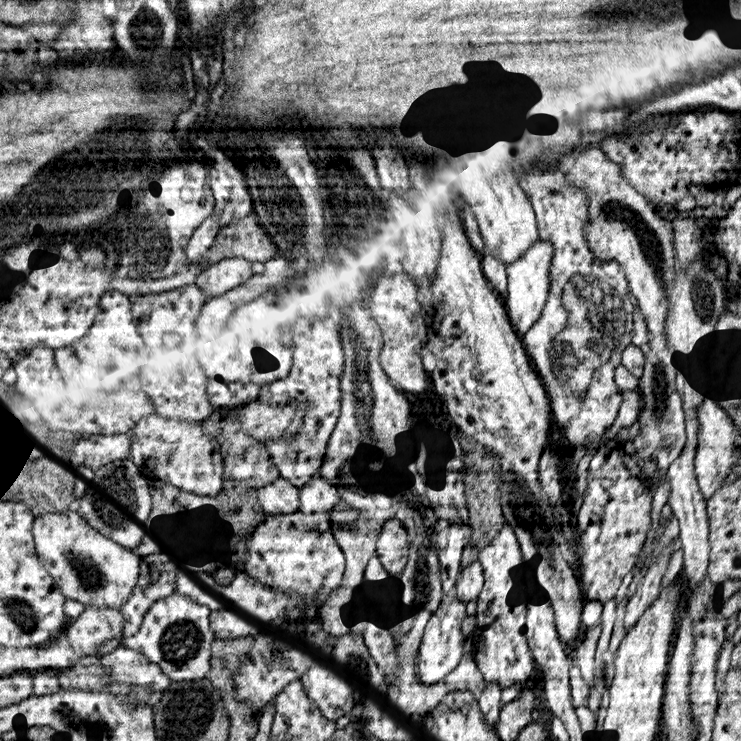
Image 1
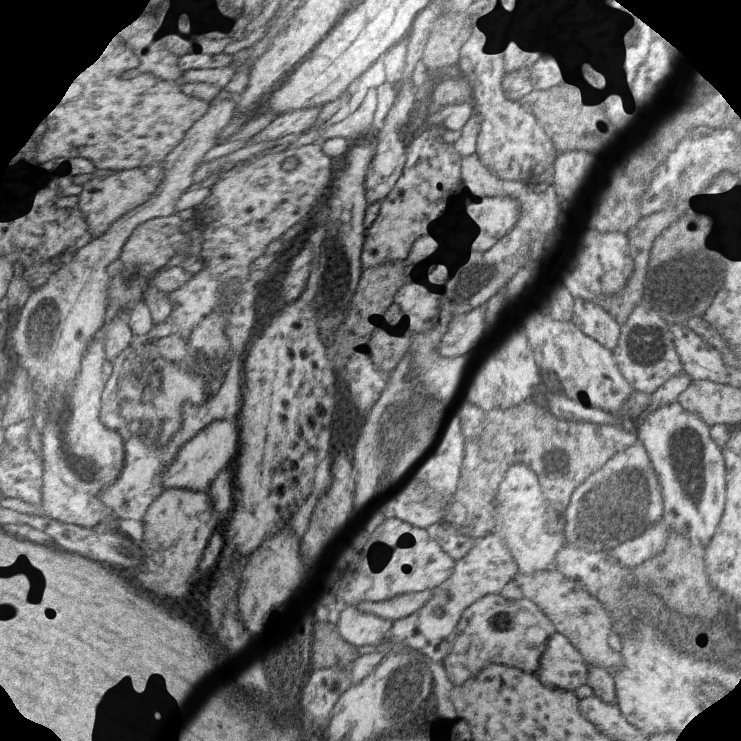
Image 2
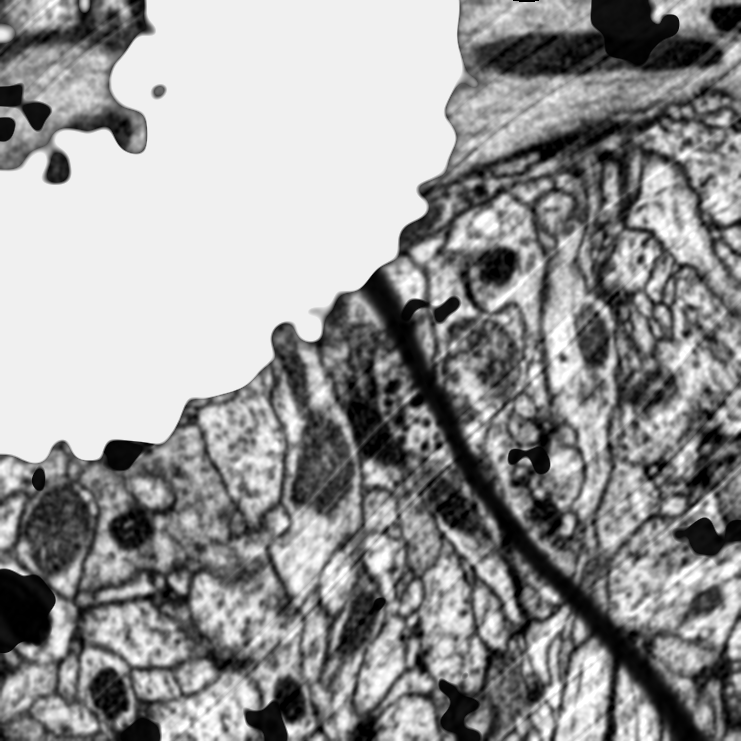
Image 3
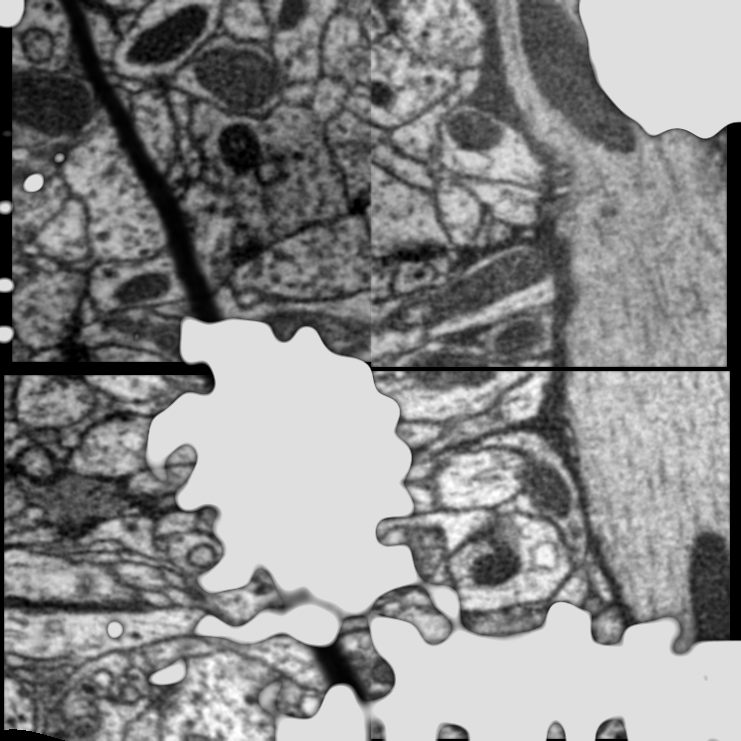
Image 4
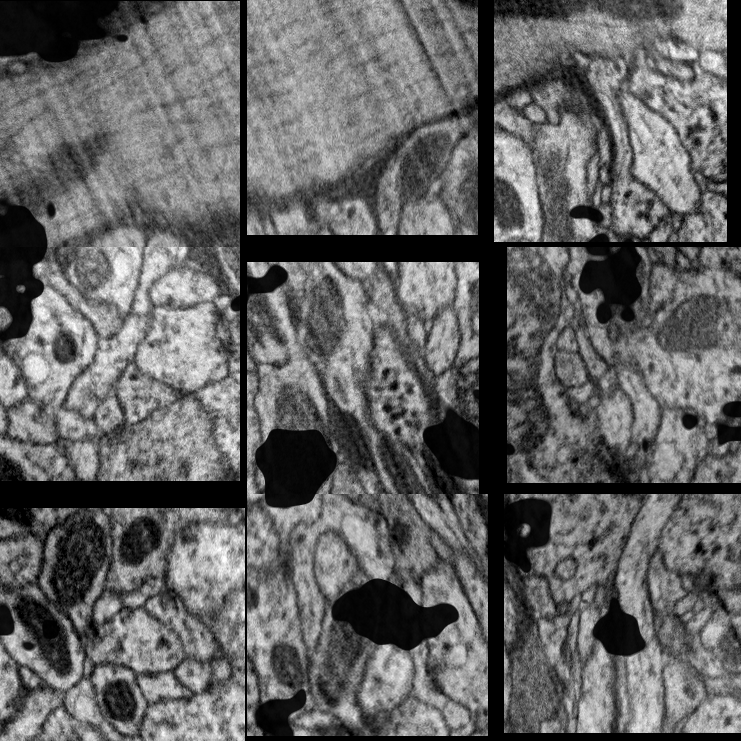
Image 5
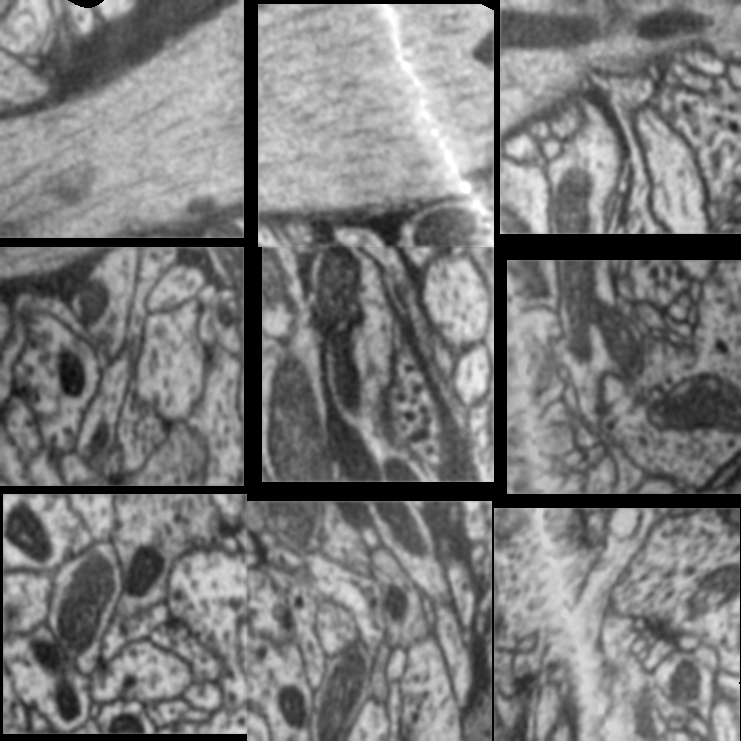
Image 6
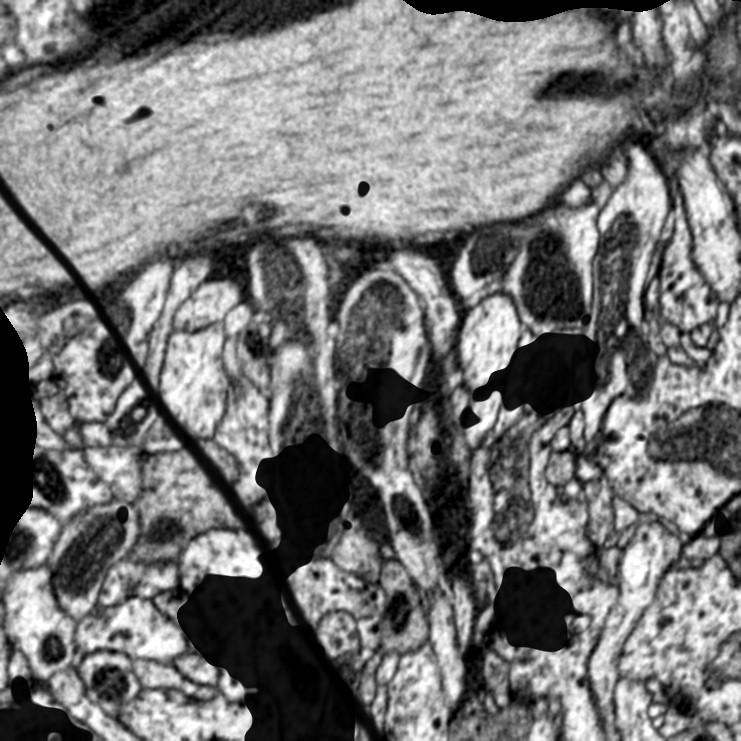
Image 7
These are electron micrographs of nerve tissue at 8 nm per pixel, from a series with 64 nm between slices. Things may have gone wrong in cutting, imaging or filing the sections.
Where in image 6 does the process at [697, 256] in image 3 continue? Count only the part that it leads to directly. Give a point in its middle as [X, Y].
[680, 201]

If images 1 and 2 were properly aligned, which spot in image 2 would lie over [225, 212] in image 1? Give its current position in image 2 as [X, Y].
[328, 684]

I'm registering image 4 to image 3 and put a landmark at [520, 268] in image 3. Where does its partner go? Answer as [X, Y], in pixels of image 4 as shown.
[488, 597]

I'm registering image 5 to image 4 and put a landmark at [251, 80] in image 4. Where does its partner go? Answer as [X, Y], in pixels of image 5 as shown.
[82, 540]

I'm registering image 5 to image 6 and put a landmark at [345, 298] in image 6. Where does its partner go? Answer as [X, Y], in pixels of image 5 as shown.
[328, 324]

